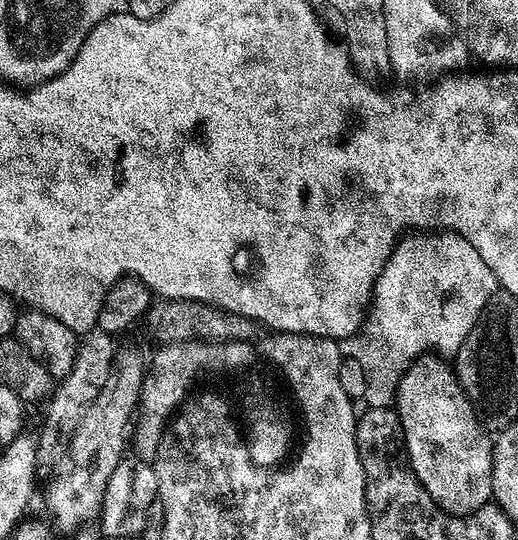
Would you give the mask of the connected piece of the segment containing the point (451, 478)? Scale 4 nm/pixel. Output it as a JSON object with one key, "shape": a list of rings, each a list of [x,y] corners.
{"shape":[[[419,360],[404,373],[395,395],[394,408],[404,428],[410,468],[424,484],[424,489],[432,496],[438,508],[447,513],[470,515],[475,509],[481,509],[492,501],[493,442],[484,426],[476,420],[476,410],[464,396],[455,372],[440,362],[443,360],[428,360]]]}

